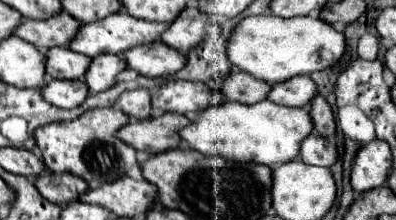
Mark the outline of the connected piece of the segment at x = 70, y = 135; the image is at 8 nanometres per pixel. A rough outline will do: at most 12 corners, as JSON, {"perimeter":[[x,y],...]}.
{"perimeter":[[116,107],[38,127],[52,173],[90,187],[126,177],[136,149],[116,137],[130,117]]}

